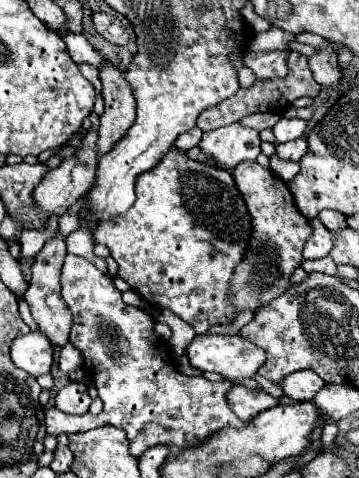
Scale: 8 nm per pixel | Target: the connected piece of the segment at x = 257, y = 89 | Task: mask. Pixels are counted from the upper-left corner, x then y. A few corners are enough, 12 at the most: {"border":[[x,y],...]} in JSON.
{"border":[[289,53],[285,79],[255,81],[203,111],[201,131],[247,113],[283,113],[295,99],[317,97],[305,55]]}

